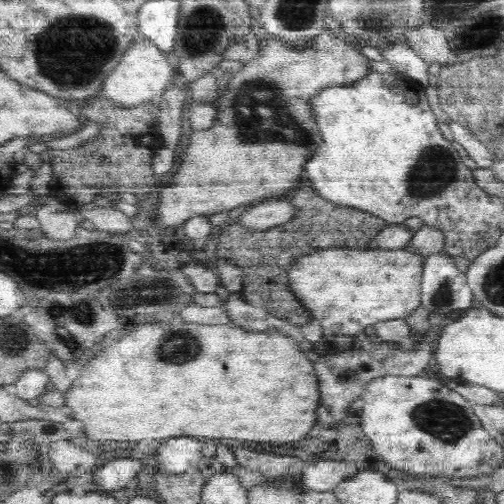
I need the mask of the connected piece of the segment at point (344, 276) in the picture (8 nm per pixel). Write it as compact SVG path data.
M328 248L328 252L316 252L316 256L304 256L304 260L296 260L296 264L292 266L292 274L289 277L290 290L293 295L310 311L314 319L320 322L324 335L344 335L356 336L362 334L366 326L372 326L376 322L384 320L394 320L399 317L407 317L421 306L421 276L423 271L423 264L426 257L420 254L408 253L407 250L386 250L382 248L375 248L359 250L344 250L344 248Z

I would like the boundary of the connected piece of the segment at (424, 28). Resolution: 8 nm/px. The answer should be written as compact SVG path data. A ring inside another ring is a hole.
M418 24L412 28L412 32L406 34L403 40L411 50L427 63L438 62L447 64L457 62L448 34L442 30L436 30L429 24Z

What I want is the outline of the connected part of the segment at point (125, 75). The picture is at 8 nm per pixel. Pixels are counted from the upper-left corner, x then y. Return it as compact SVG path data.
M150 40L134 42L122 56L120 64L107 76L102 84L102 96L110 98L122 107L132 108L148 101L158 101L166 88L173 82L176 71L166 61L164 52L160 52Z

